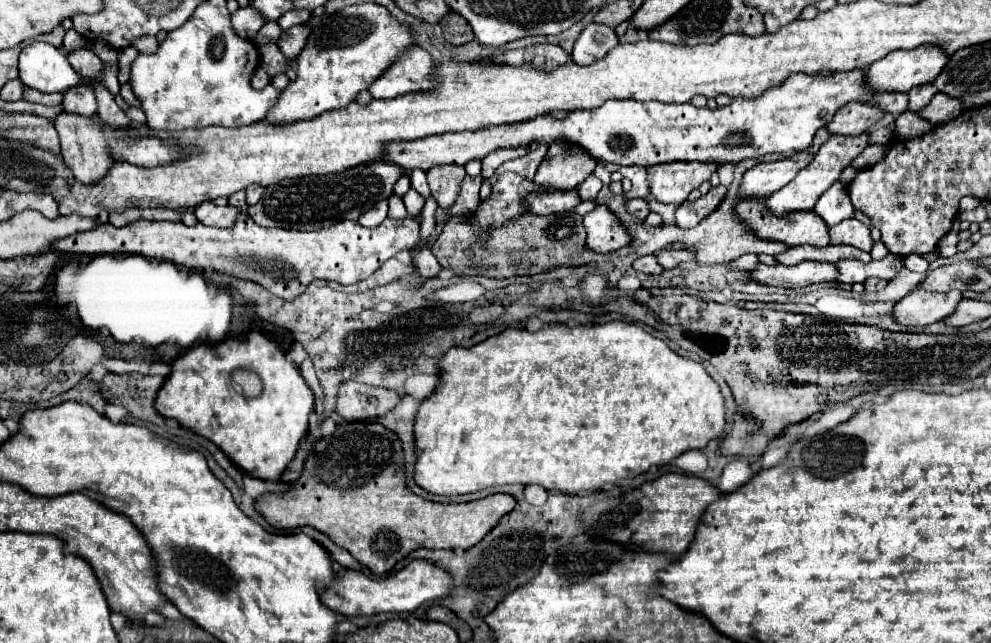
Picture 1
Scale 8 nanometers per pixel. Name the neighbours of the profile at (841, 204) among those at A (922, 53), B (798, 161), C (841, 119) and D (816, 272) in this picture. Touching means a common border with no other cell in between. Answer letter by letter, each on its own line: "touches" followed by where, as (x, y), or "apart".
A: apart
B: apart
C: apart
D: apart

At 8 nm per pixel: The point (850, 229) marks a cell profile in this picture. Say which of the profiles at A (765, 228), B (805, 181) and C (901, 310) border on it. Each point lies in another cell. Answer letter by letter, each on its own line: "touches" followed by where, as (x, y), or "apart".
A: touches (828, 235)
B: apart
C: apart

